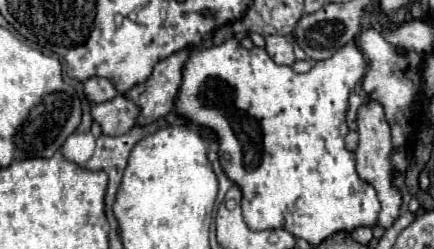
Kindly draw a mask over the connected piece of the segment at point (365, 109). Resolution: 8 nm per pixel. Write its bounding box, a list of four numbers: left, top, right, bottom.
[356,99,402,229]

